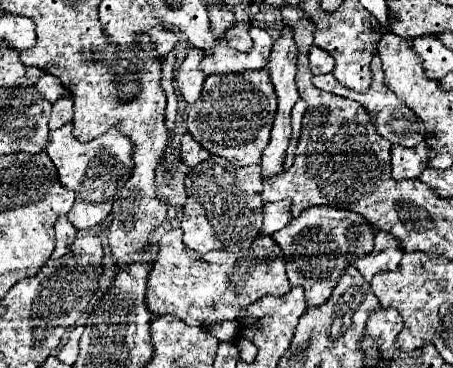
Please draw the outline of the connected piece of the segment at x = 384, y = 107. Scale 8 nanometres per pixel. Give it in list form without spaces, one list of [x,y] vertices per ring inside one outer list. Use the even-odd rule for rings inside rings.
[[[378,54],[372,58],[370,62],[370,68],[372,68],[372,82],[370,82],[370,88],[364,90],[364,92],[354,92],[354,90],[348,90],[346,86],[342,86],[334,74],[324,74],[324,76],[314,76],[312,78],[312,84],[320,90],[326,90],[330,94],[338,94],[338,96],[344,96],[344,98],[350,98],[350,100],[356,100],[360,106],[364,106],[370,114],[370,122],[374,124],[376,128],[376,134],[380,134],[382,138],[390,140],[394,146],[416,146],[420,142],[424,142],[424,124],[420,122],[420,118],[408,108],[404,106],[404,102],[400,102],[400,98],[396,98],[396,94],[392,94],[388,90],[388,86],[382,82],[382,66],[380,66],[380,58]]]

